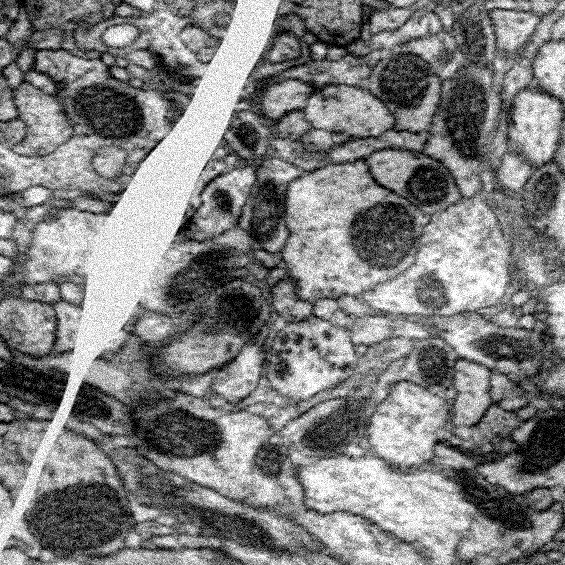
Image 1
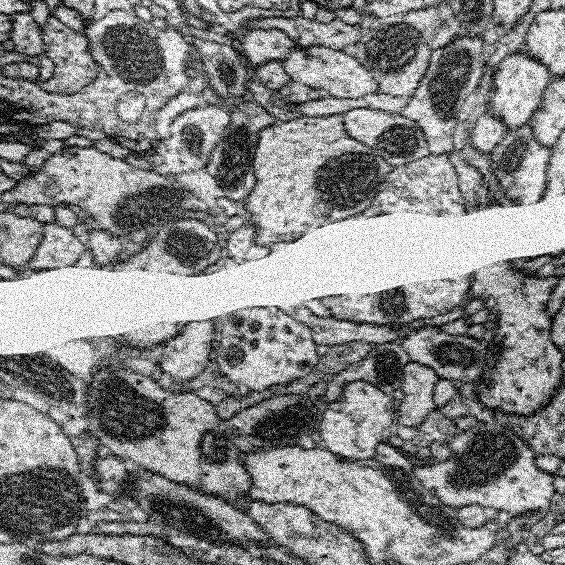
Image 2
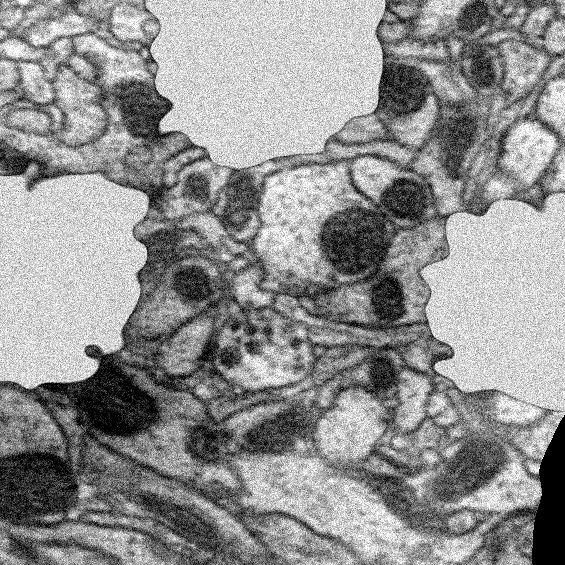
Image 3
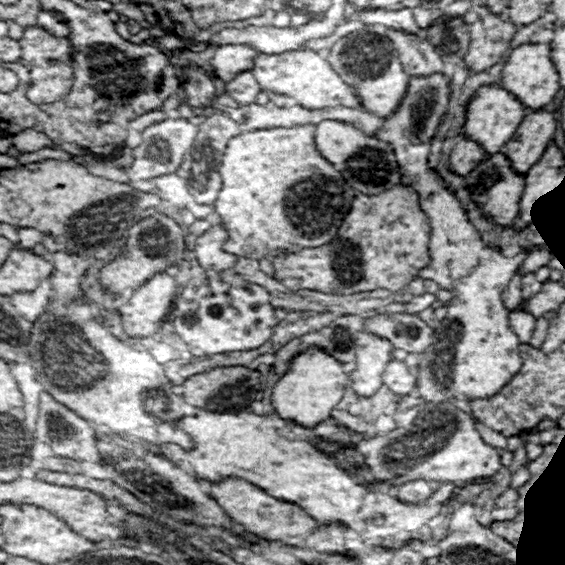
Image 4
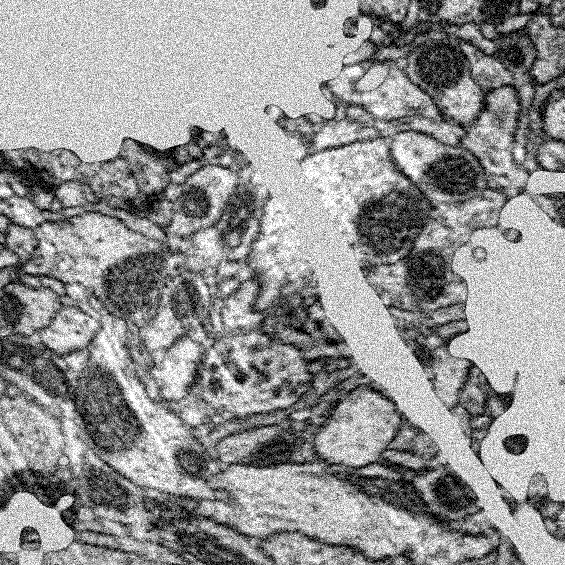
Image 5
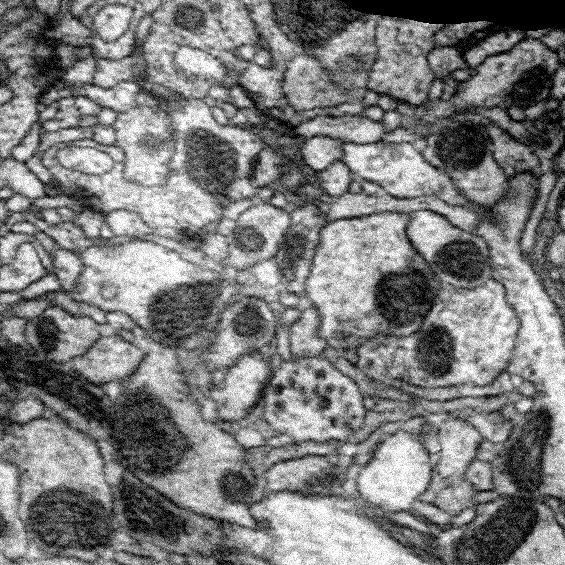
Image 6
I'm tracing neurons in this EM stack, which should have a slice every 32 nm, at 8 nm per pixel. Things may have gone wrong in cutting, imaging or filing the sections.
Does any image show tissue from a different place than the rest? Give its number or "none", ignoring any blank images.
none

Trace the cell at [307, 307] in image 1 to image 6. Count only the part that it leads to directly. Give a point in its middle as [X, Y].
[305, 343]

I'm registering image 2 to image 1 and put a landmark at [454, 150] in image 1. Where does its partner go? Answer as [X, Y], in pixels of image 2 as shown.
[431, 112]

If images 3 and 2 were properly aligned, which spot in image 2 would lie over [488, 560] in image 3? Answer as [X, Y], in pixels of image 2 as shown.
[499, 559]

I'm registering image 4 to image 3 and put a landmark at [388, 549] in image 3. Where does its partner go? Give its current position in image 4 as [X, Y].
[343, 515]

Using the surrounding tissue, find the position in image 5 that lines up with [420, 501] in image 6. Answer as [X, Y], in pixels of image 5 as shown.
[389, 450]

